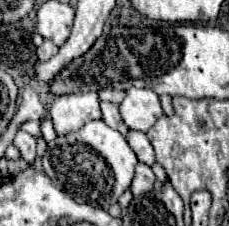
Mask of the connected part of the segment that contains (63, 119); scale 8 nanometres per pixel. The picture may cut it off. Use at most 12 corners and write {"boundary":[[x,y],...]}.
{"boundary":[[97,93],[55,97],[49,107],[57,135],[101,119]]}

